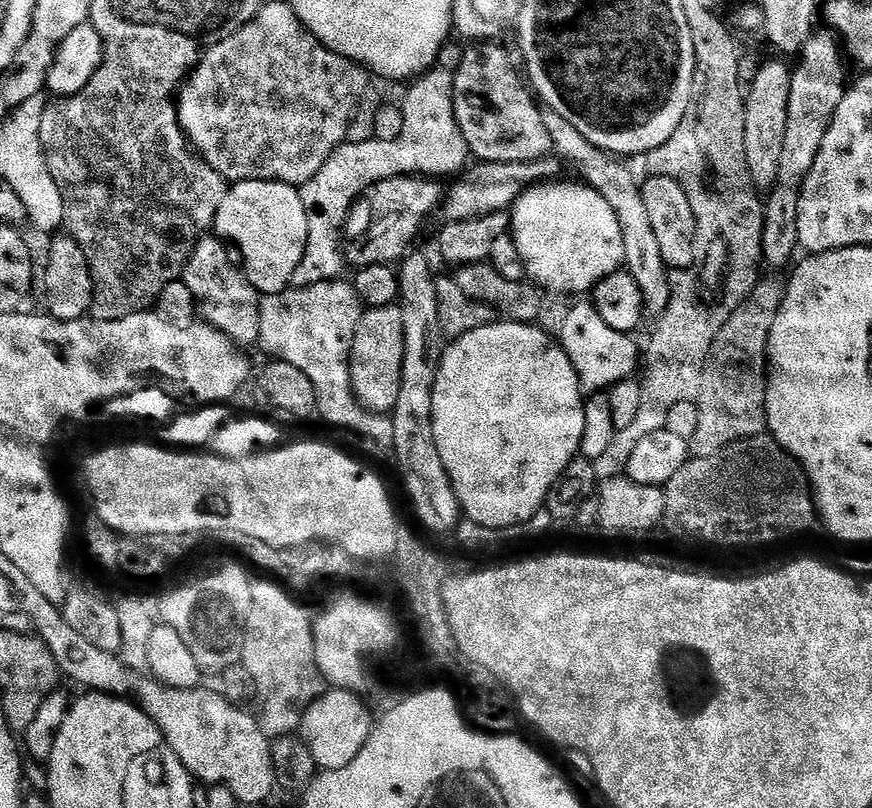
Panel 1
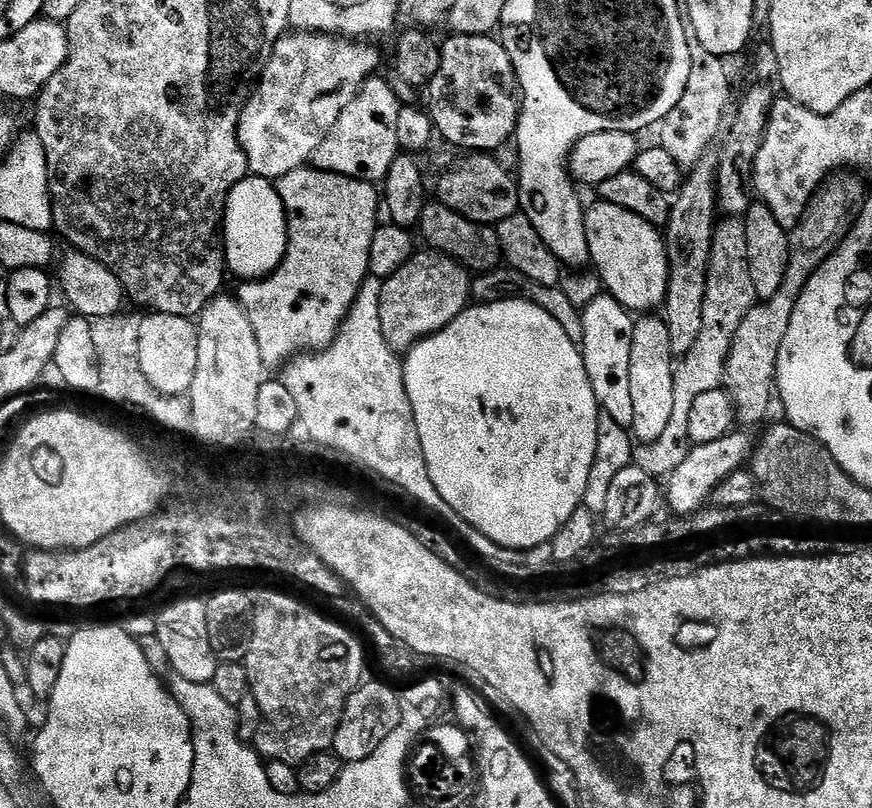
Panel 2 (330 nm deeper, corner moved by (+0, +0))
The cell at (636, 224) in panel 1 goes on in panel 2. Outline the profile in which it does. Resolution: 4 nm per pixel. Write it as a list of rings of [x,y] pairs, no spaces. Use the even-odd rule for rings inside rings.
[[[644,314],[634,323],[630,346],[630,399],[634,402],[634,422],[631,435],[641,445],[662,438],[674,414],[674,357],[670,350],[670,330],[659,315]]]

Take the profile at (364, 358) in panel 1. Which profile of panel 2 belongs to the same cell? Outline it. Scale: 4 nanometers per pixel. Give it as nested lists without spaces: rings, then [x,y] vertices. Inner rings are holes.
[[[435,250],[417,251],[393,276],[387,277],[382,286],[382,338],[391,346],[397,354],[407,353],[419,340],[426,339],[446,327],[458,314],[462,314],[469,307],[472,294],[473,277],[468,269],[463,268],[454,258],[444,255]]]

